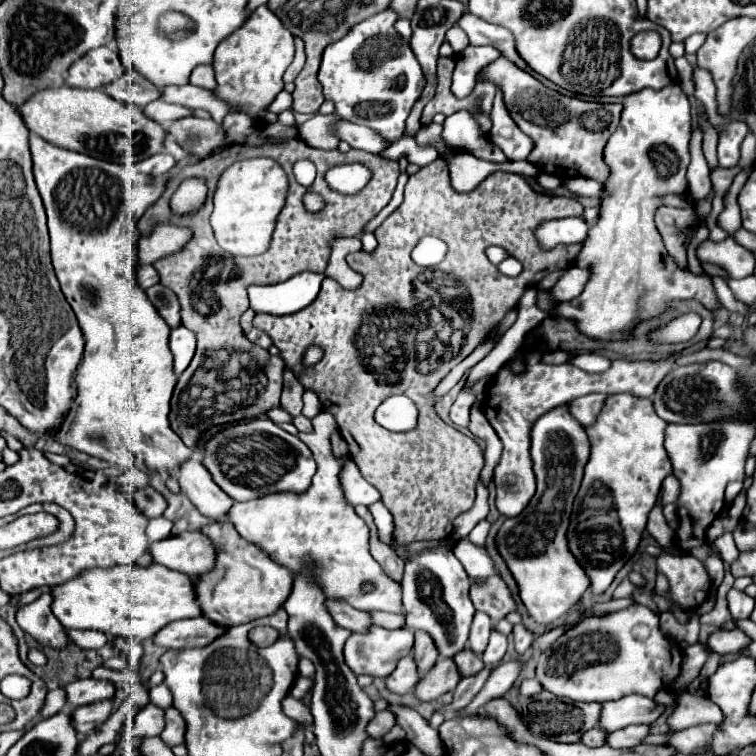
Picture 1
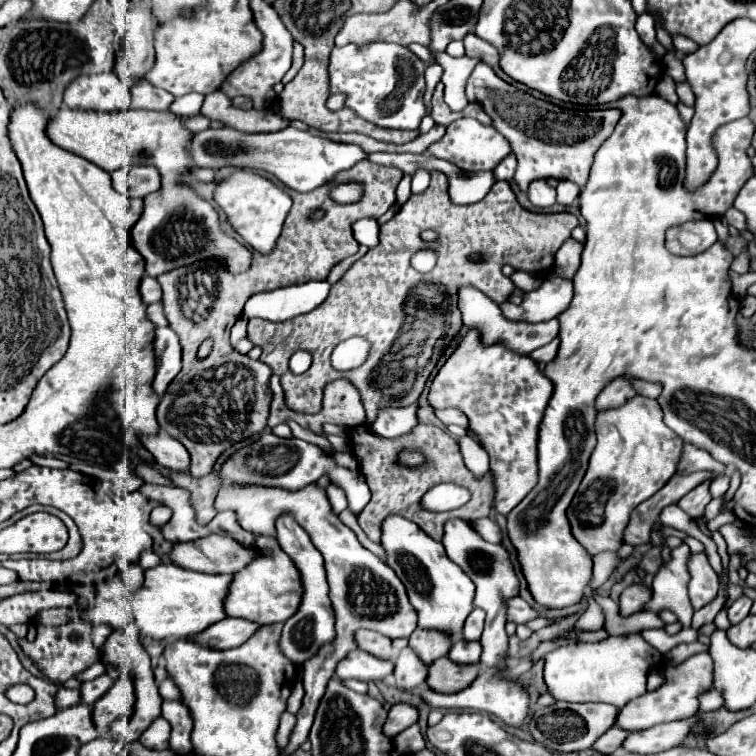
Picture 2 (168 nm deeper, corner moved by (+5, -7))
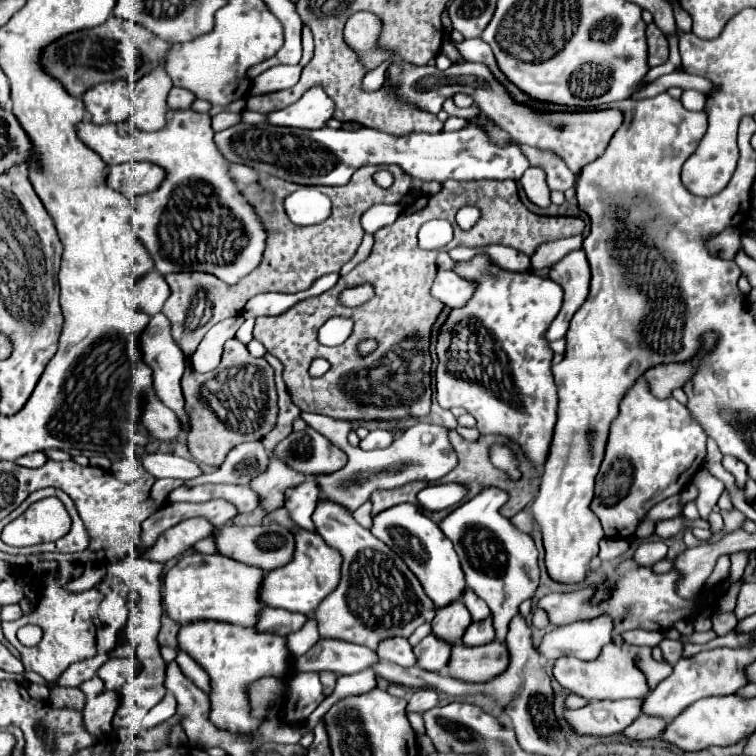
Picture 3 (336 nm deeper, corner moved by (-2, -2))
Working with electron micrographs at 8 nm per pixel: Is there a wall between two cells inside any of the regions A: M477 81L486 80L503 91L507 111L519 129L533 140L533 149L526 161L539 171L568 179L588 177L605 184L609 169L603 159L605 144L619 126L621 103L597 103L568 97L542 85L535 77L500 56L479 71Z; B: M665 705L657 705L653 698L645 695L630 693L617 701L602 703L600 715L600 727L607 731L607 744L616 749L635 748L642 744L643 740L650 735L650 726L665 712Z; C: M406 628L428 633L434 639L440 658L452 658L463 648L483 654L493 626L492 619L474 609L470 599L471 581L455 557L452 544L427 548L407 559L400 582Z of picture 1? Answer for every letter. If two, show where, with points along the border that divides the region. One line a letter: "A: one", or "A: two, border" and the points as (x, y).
A: one
B: two, border (649, 726), (642, 723), (628, 724), (607, 734)
C: two, border (476, 610), (470, 622), (466, 641), (467, 646)

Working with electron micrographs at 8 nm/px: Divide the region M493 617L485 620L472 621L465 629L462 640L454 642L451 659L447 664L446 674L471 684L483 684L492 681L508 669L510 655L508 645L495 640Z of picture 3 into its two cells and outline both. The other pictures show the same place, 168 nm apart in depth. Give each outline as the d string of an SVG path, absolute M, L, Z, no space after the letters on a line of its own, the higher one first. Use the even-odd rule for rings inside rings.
M489 616L485 620L472 621L463 633L462 643L467 646L486 645L486 643L494 641L495 636L493 617Z
M462 640L454 642L446 674L471 684L492 681L508 669L508 645L497 640L486 645L467 646Z

